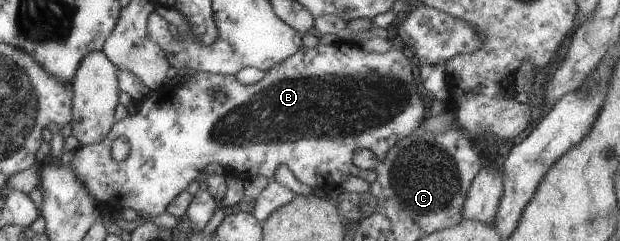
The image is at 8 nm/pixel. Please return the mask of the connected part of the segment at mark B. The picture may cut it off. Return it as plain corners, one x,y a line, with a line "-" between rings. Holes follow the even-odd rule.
338,40
333,44
324,45
318,43
313,48
308,48
302,45
294,54
288,58
281,60
265,70
264,76
254,84
241,85
234,75
212,74
204,71
195,71
188,82
178,79
163,84
155,91
145,92
139,101
134,102
137,107
136,114
126,115
123,120
113,124
104,135
104,138
98,142
79,146
71,156
68,164
72,172
76,175
78,181
85,186
85,189
92,195
94,200
97,200
99,206
105,208
107,211
119,212
123,208
132,208
138,214
147,216
158,216
158,214
165,211
166,206
173,196
186,189
186,186
198,176
204,168
212,167
220,170
225,174
232,174
238,178
253,176
263,176
268,180
272,180
274,171
278,164
285,164
294,178
302,184
307,184
311,188
317,186
322,189
325,187
326,192
332,189
337,190
341,182
349,176
358,177
370,184
376,178
376,171
374,169
359,169
352,165
352,152
356,148
366,148
374,154
378,161
384,158
384,155
396,144
397,140
411,135
416,132
418,125
424,120
424,106
420,102
420,96
416,93
416,87
412,80
412,68
408,63
408,59
404,57
398,46
384,53
375,53
373,51
367,52
358,47
354,42
344,42
-
217,87
218,90
213,93
212,88
-
120,134
124,135
130,146
130,153
122,161
114,161
110,157
110,144

